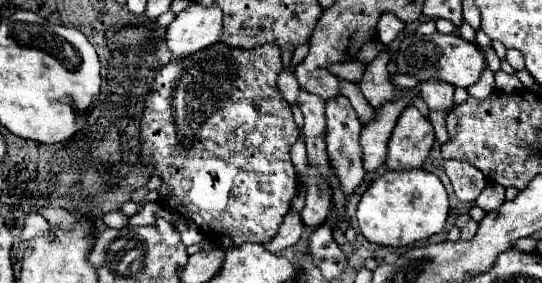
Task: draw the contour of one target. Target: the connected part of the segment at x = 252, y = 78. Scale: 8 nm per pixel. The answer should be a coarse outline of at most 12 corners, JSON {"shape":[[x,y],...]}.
{"shape":[[216,42],[146,96],[140,208],[218,248],[298,190],[280,48]]}

